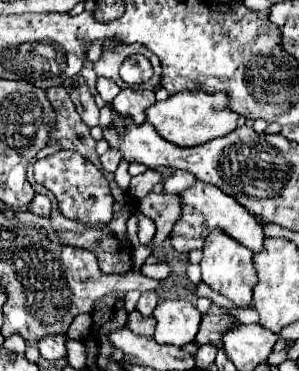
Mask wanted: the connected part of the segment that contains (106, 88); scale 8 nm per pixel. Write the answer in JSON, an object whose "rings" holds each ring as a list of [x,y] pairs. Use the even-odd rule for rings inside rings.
{"rings":[[[99,78],[95,88],[97,88],[97,94],[103,98],[103,102],[109,104],[109,106],[113,104],[113,98],[119,94],[119,86],[115,82],[107,80],[107,78]]]}

